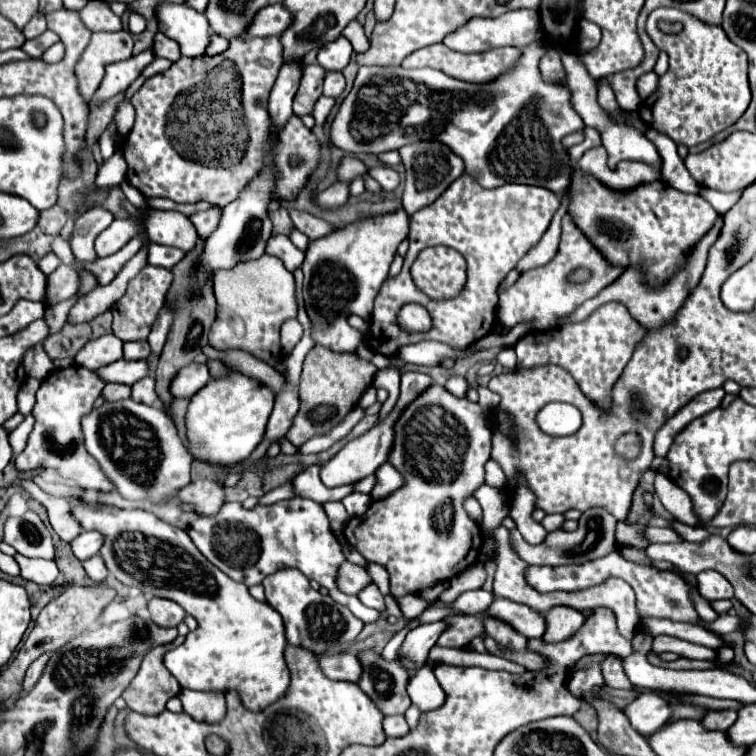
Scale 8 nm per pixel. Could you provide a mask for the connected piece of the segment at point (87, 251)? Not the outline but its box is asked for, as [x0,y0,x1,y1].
[69,207,115,261]

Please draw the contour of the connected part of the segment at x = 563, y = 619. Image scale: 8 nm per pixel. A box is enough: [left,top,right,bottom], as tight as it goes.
[543,607,585,643]

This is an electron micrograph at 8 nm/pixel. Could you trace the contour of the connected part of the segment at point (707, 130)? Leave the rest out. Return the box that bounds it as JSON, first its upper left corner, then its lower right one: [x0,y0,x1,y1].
[639,7,751,147]

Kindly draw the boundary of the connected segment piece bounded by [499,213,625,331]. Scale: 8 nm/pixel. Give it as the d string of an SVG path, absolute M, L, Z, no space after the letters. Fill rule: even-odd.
M566 213L562 218L561 245L557 255L547 265L521 273L521 277L511 287L499 291L499 325L503 329L513 329L519 323L527 323L531 329L539 331L557 327L581 303L585 303L587 299L595 297L601 289L611 285L623 271L625 267L615 267L607 263L605 257L595 251L591 241L587 241L583 231L575 227L571 216ZM577 267L587 267L593 275L587 283L571 285L567 283L567 275Z

